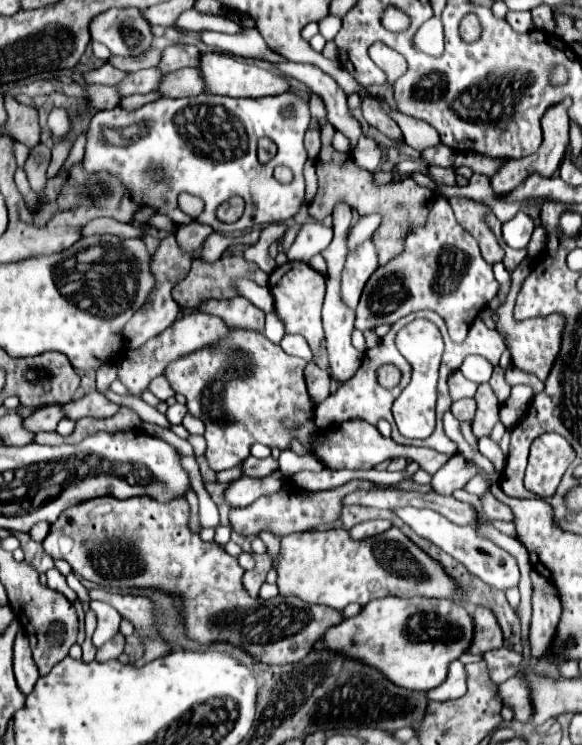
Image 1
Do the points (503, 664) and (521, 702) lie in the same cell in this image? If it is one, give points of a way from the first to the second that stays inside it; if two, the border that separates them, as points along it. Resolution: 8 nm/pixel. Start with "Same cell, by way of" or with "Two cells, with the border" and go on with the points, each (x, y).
Two cells, with the border (496, 685), (500, 685), (501, 683), (507, 681), (507, 679), (510, 679), (511, 677), (514, 677), (516, 676), (516, 674), (518, 674)

